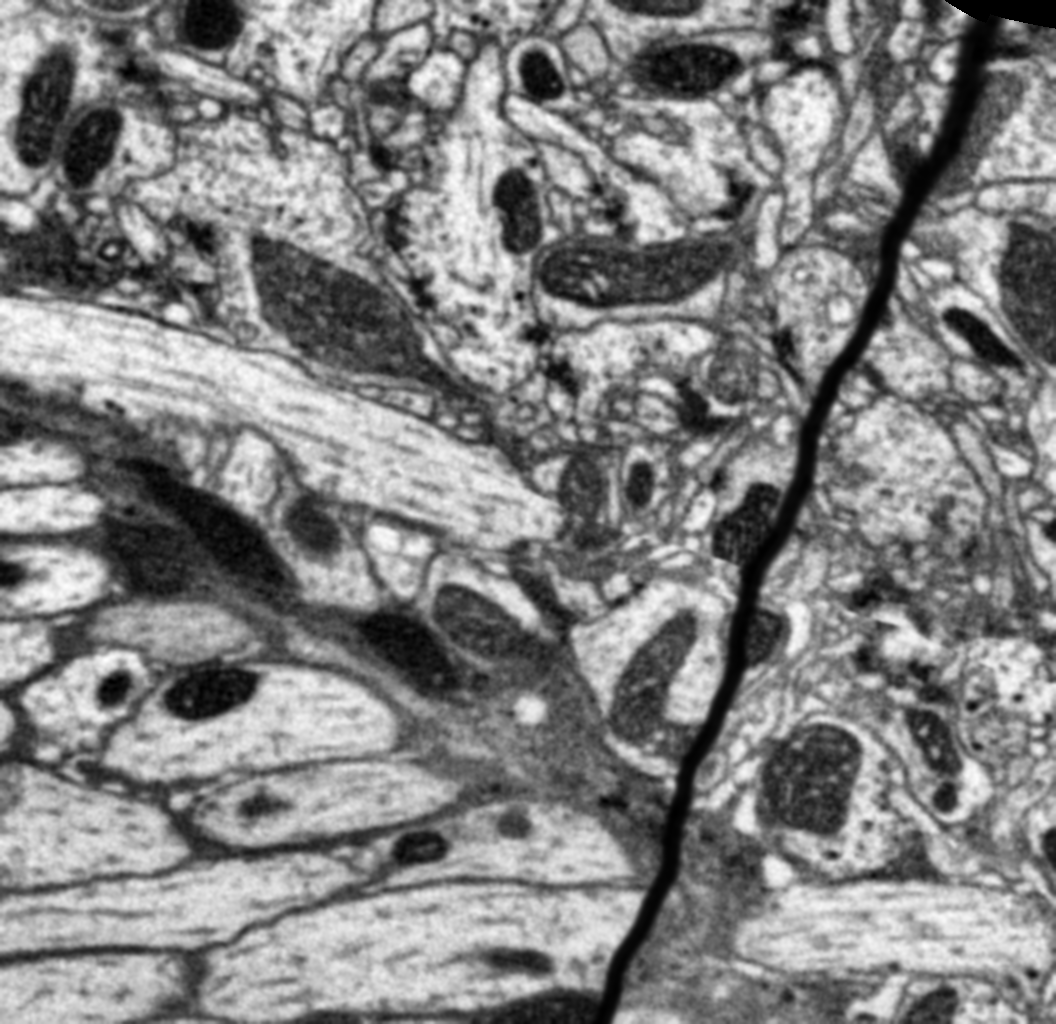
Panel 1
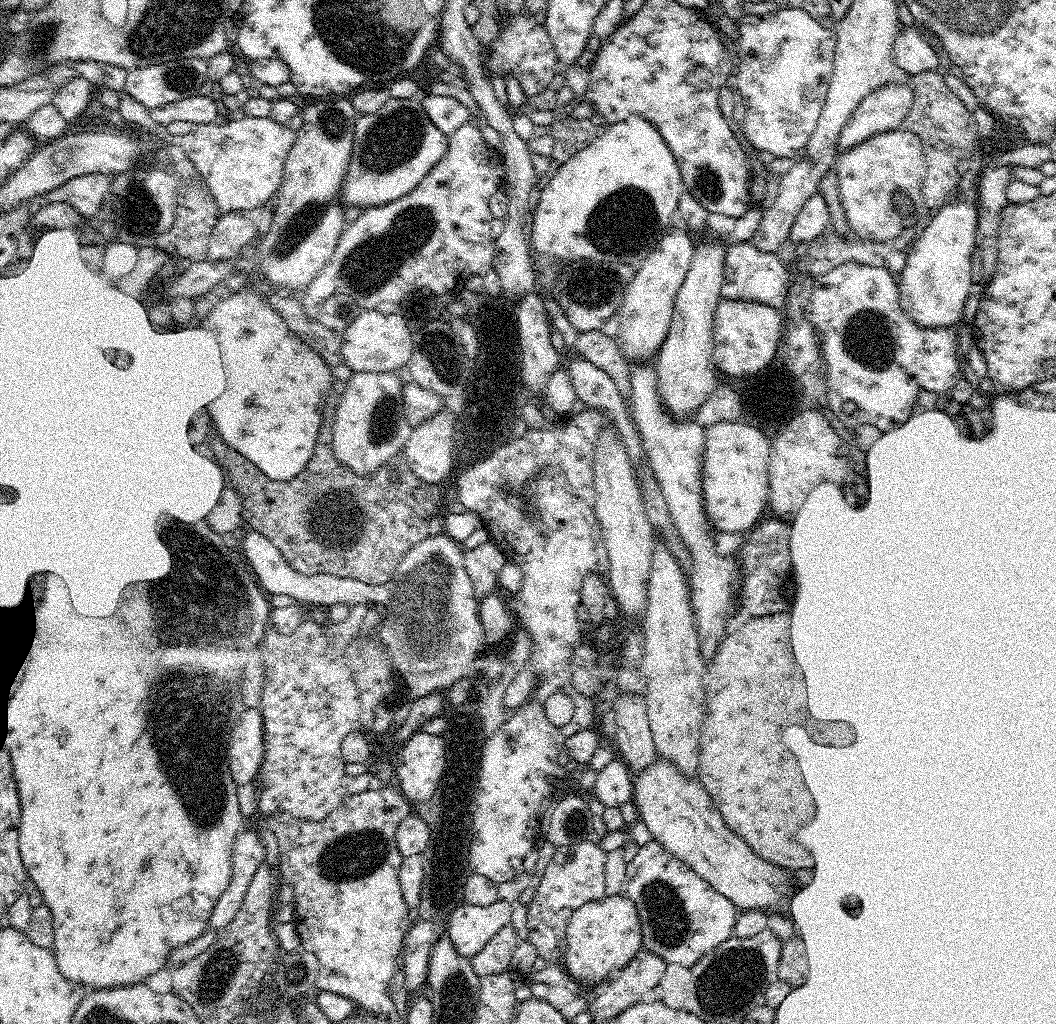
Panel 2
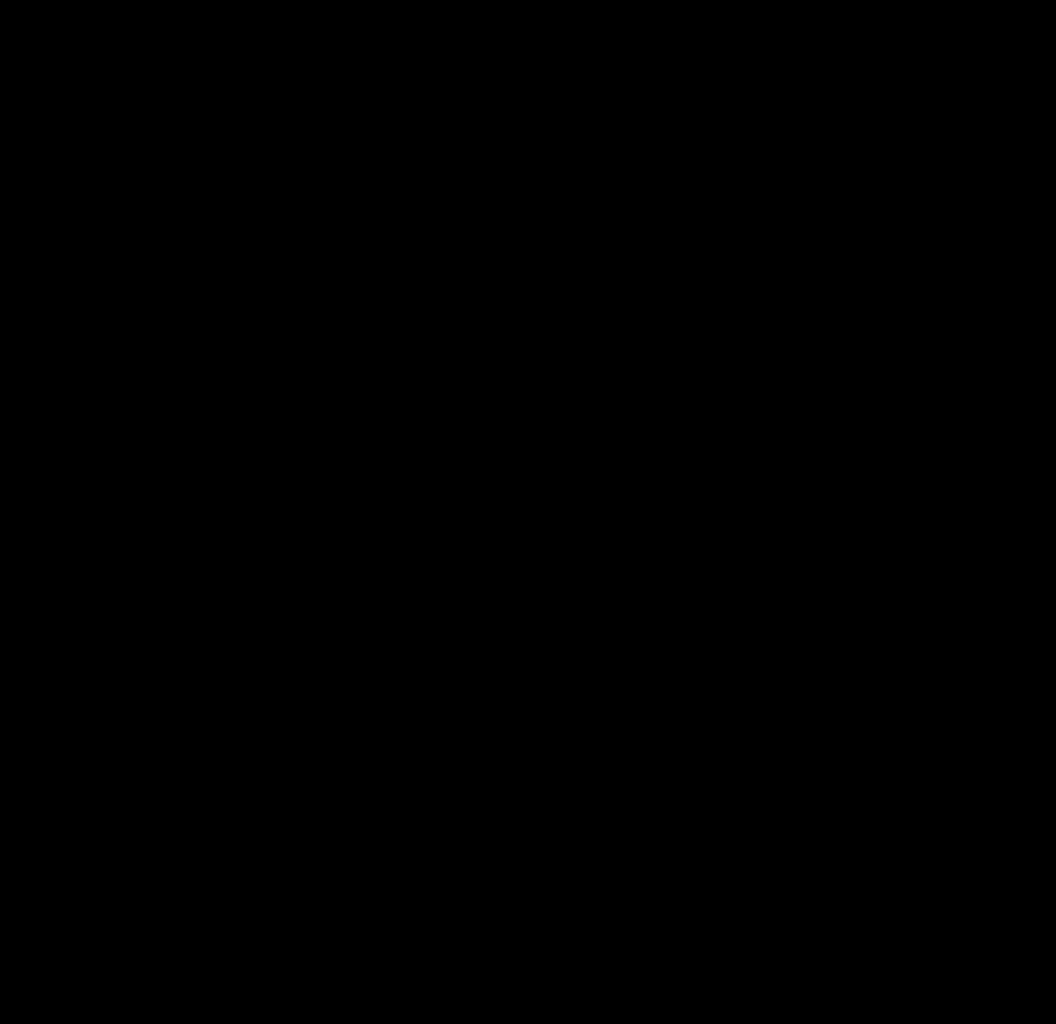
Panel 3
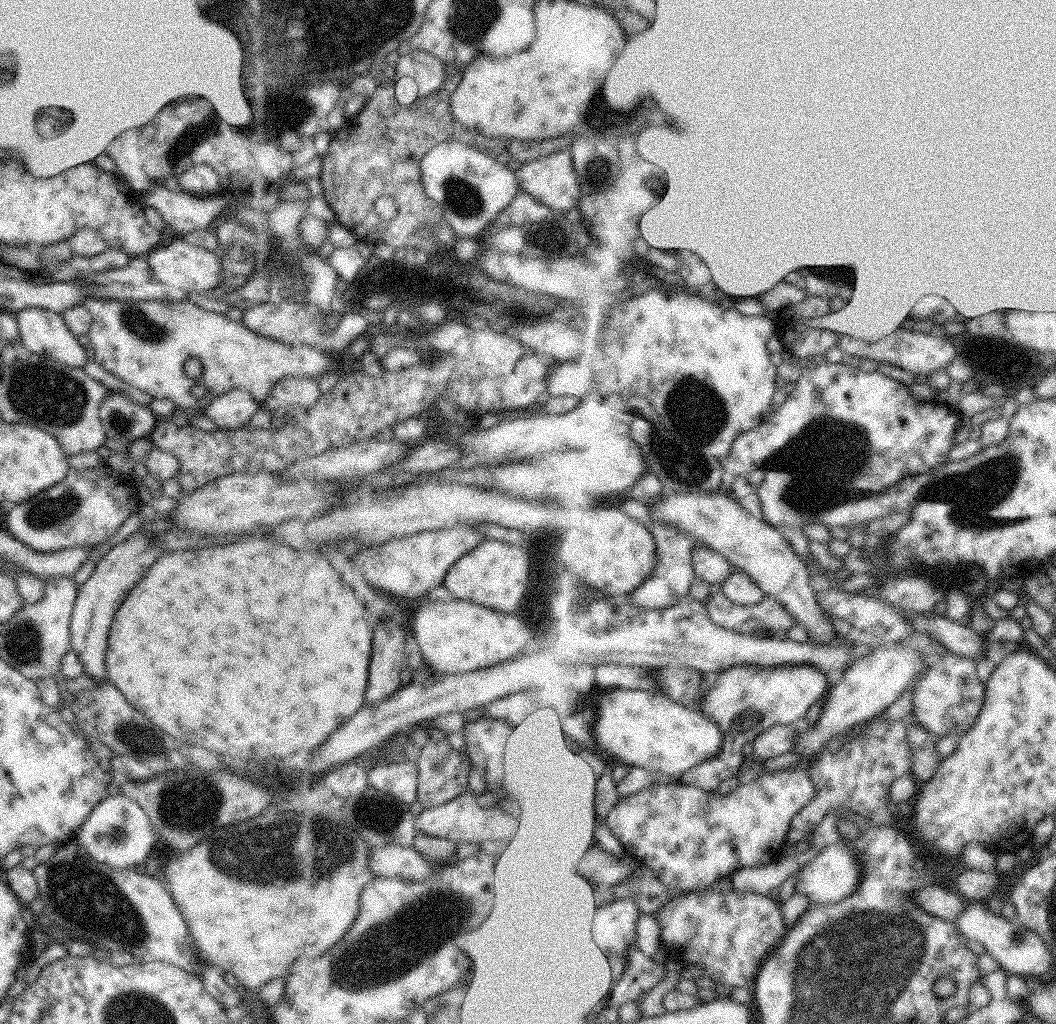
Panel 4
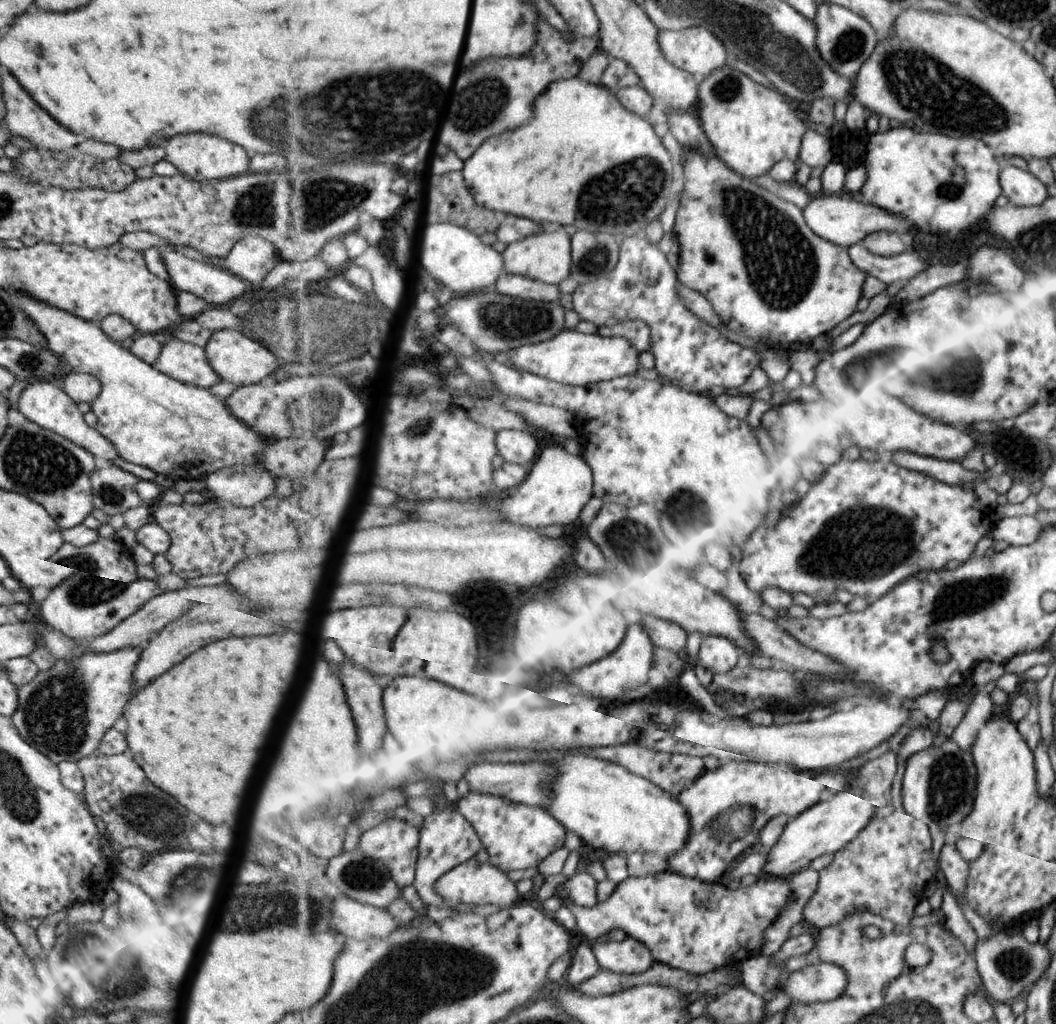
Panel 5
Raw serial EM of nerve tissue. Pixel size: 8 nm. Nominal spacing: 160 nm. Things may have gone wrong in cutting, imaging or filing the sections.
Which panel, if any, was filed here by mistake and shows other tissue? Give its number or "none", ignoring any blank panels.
1

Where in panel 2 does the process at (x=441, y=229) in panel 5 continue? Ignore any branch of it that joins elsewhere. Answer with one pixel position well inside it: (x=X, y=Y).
(x=371, y=425)

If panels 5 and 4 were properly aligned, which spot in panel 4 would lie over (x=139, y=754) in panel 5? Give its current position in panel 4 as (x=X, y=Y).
(x=108, y=668)

